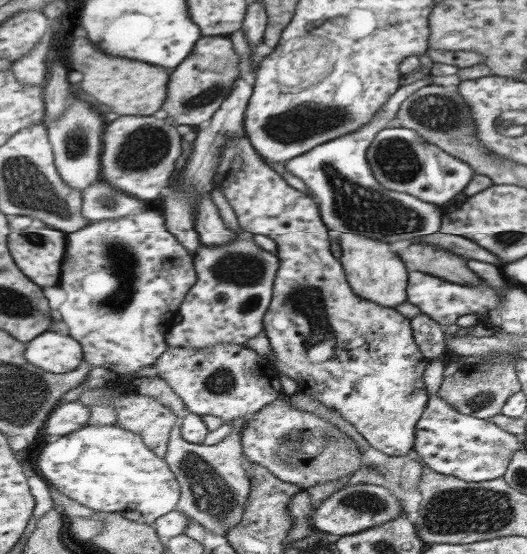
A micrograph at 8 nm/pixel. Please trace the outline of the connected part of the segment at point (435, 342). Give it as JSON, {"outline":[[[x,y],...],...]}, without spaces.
{"outline":[[[421,313],[411,319],[412,335],[420,352],[428,360],[438,359],[446,352],[444,334],[446,329],[433,321],[431,317]]]}

